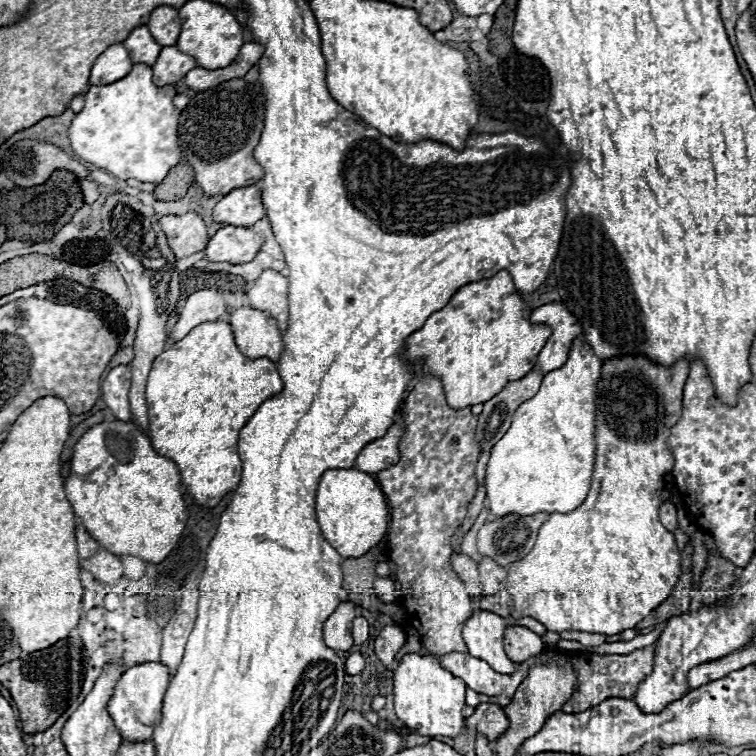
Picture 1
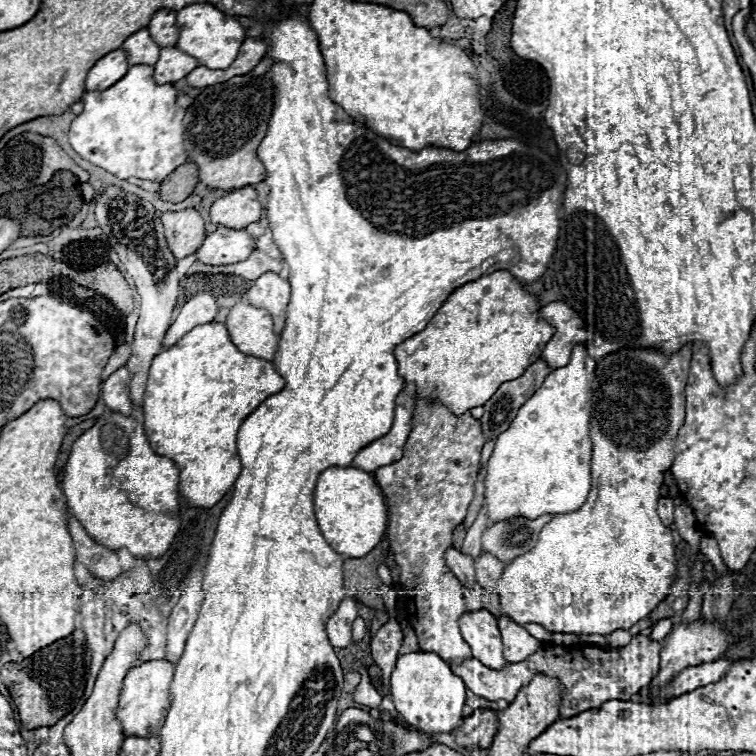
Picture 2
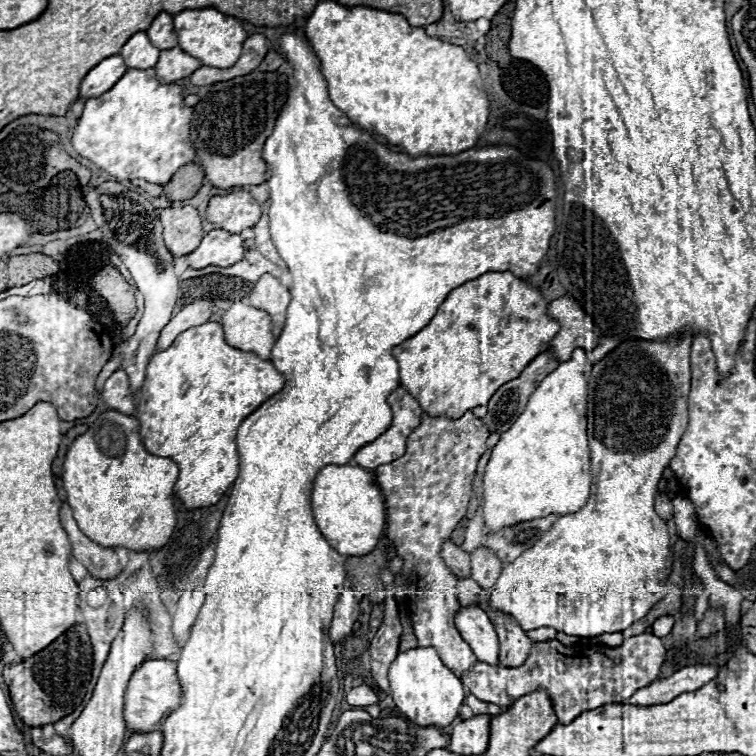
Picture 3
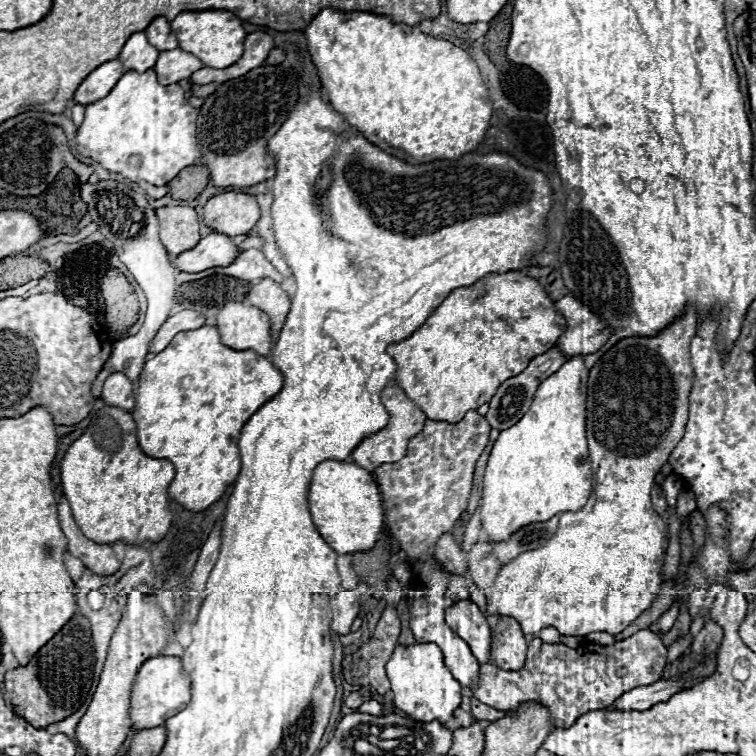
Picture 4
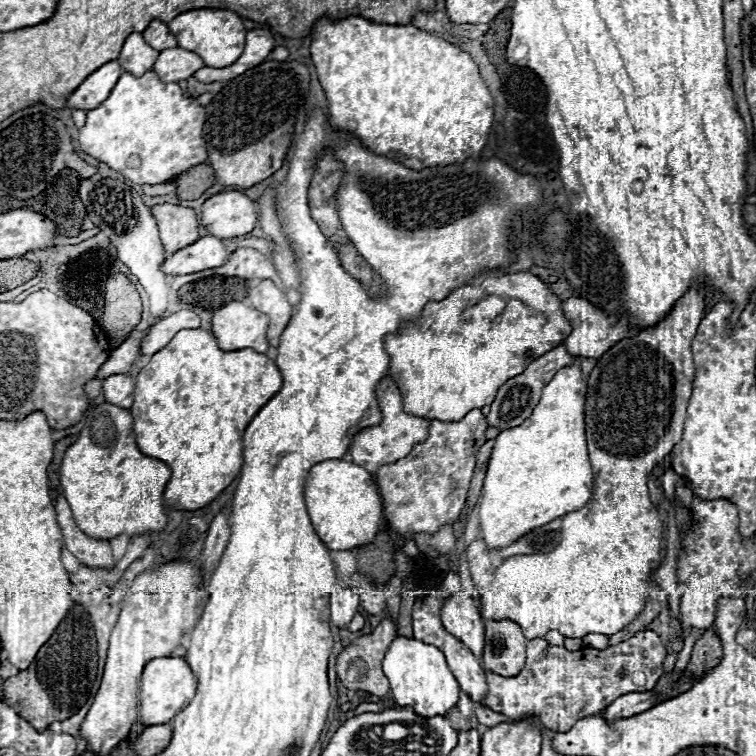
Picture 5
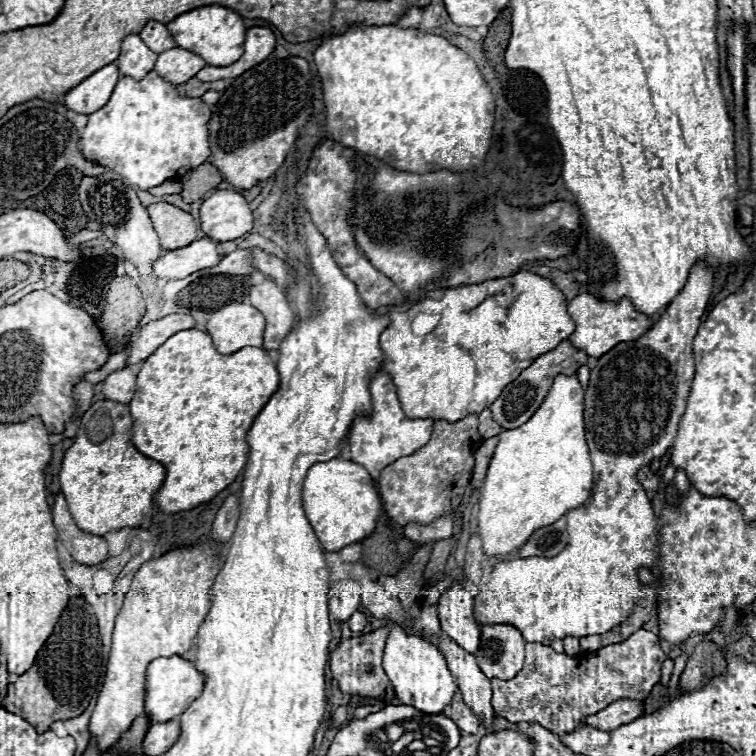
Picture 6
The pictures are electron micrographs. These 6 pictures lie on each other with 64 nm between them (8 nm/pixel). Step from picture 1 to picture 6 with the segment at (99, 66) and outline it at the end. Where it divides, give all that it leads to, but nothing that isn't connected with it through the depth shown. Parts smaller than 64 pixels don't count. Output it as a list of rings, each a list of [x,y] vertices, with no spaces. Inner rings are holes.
[[[108,64],[94,74],[90,74],[86,80],[82,80],[78,86],[68,90],[62,96],[62,104],[68,110],[74,110],[76,114],[90,114],[102,108],[106,100],[110,100],[110,94],[118,82],[118,66]]]

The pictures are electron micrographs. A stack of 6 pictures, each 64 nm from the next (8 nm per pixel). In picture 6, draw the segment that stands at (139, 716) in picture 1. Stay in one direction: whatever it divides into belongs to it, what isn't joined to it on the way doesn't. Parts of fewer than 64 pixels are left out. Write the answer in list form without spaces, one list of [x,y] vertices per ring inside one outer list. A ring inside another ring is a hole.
[[[170,656],[170,658],[156,658],[148,666],[146,674],[146,716],[150,716],[154,722],[166,722],[174,716],[180,716],[204,690],[204,672],[200,672],[194,662],[182,658],[182,656]]]

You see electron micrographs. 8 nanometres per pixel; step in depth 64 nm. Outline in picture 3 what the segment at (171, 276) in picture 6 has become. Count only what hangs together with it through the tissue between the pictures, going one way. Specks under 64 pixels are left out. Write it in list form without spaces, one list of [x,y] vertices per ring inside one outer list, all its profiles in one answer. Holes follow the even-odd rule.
[[[226,230],[208,232],[200,246],[186,256],[188,266],[194,270],[202,270],[206,266],[222,266],[228,268],[244,258],[244,240],[238,234],[228,234]]]

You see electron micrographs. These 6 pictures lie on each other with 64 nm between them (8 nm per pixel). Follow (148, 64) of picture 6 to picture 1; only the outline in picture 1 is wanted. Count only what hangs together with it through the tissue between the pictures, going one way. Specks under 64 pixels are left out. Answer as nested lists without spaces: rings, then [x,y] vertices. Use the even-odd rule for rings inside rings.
[[[148,26],[136,28],[122,44],[126,46],[134,64],[150,64],[152,66],[162,50],[162,46],[148,32]]]

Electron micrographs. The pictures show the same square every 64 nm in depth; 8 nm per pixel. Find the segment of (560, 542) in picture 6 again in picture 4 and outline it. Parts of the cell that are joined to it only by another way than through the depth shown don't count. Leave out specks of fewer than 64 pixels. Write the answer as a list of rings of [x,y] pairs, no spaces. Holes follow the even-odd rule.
[[[554,516],[548,522],[530,524],[530,526],[522,528],[522,530],[518,530],[518,532],[514,532],[514,536],[510,536],[510,540],[492,544],[498,558],[502,562],[510,562],[512,558],[516,558],[522,552],[528,552],[528,550],[544,546],[554,536],[554,532],[558,528],[558,520],[560,520],[560,516]]]

